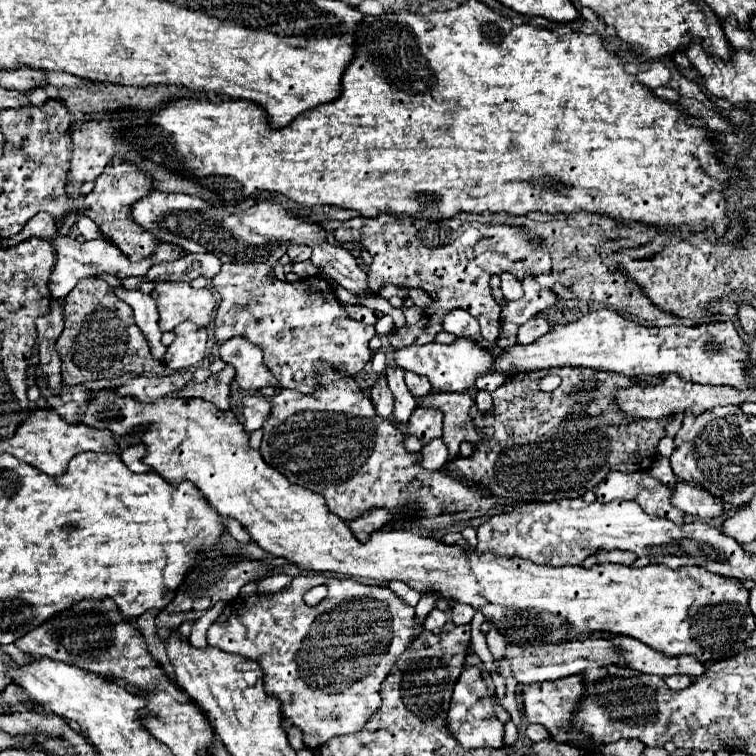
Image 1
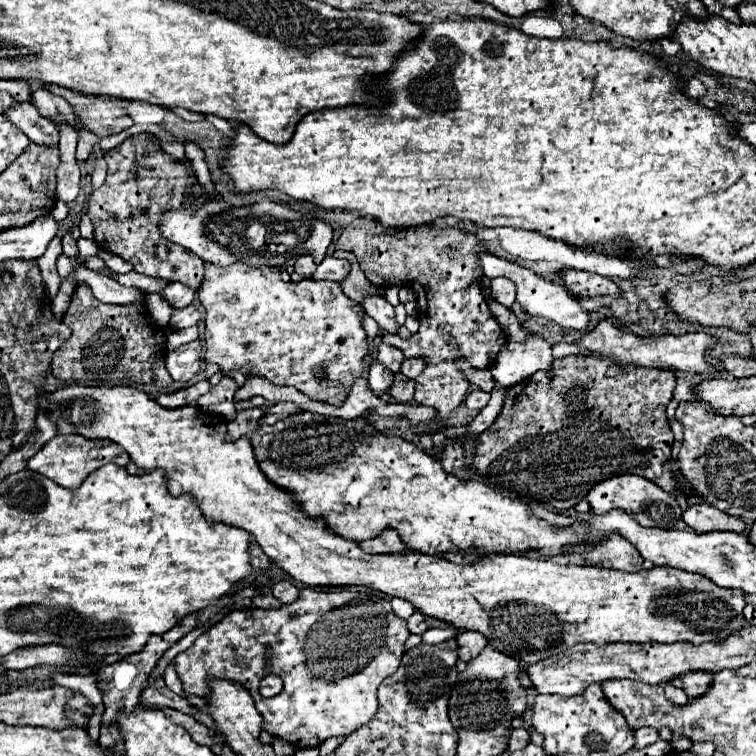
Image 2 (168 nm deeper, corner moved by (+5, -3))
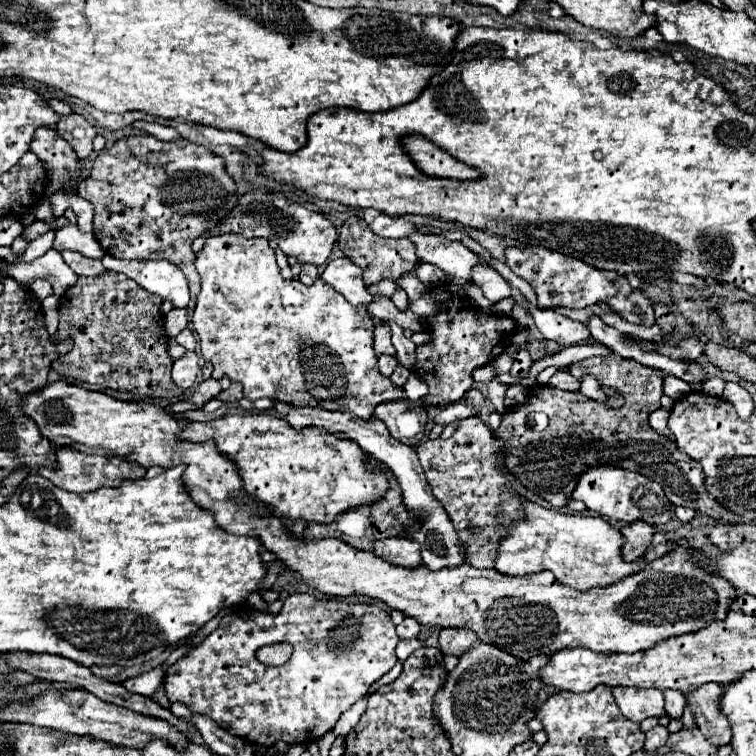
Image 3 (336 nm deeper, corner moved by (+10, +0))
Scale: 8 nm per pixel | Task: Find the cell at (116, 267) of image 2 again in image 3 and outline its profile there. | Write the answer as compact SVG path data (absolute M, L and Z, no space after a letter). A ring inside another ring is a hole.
M104 255L102 265L110 271L124 273L142 289L156 293L166 301L172 301L174 307L188 305L188 279L184 277L182 269L178 269L170 261L124 261L112 255Z

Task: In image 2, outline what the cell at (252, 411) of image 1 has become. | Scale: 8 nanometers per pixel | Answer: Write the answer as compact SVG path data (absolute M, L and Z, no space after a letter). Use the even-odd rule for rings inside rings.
M273 404L263 416L261 416L261 420L259 420L259 424L275 424L277 420L281 420L281 418L285 418L285 416L289 416L289 414L293 414L293 412L299 412L299 408L295 406L295 404Z

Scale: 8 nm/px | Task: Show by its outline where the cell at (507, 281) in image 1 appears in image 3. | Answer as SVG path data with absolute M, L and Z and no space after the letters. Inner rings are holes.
M476 265L476 269L472 269L472 277L470 283L478 285L484 293L484 297L488 297L492 303L510 297L510 285L504 277L500 277L490 265Z

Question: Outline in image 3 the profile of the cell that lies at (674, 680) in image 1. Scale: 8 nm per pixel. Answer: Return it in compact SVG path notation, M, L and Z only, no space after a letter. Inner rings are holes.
M666 689L664 697L666 697L666 715L670 719L680 719L686 707L686 697L680 691L672 691L672 689Z

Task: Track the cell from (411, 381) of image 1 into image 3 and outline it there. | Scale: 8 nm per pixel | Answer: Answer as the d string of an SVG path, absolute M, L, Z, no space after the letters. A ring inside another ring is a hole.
M216 235L216 237L208 237L204 247L200 249L200 253L196 253L196 269L202 277L202 291L198 295L198 303L192 315L192 325L200 337L200 351L204 355L206 361L210 361L214 365L214 379L220 379L222 375L230 377L232 381L238 381L244 385L244 397L248 397L250 401L268 397L272 401L284 401L288 405L316 405L320 409L326 411L350 411L360 419L368 419L374 413L374 407L380 403L388 403L388 401L396 401L396 399L404 399L406 393L404 389L398 389L392 385L392 381L388 377L384 377L378 369L376 369L376 353L372 349L372 333L374 333L374 319L370 317L370 313L364 307L352 307L340 293L336 293L336 289L332 289L328 283L324 281L316 281L316 285L302 285L298 279L284 279L280 275L280 269L276 265L276 255L270 249L266 239L246 239L240 235Z

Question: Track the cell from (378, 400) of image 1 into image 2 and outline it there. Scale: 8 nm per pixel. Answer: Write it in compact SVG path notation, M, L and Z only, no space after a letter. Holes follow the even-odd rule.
M373 362L371 364L371 370L369 370L369 386L371 386L371 390L377 396L381 396L381 394L385 394L389 390L389 386L393 384L393 378L395 376L383 364L379 364L379 362Z

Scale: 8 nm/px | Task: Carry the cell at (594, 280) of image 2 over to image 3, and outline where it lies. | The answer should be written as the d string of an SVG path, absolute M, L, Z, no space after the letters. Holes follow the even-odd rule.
M508 247L504 251L506 265L522 279L526 279L532 289L538 295L538 307L540 309L556 309L556 307L568 307L568 309L584 309L588 305L606 303L612 307L620 317L624 317L628 323L636 325L654 325L654 309L652 301L636 287L628 283L626 277L618 273L606 273L592 265L586 265L584 261L578 261L574 257L562 255L558 251L548 251L544 247Z

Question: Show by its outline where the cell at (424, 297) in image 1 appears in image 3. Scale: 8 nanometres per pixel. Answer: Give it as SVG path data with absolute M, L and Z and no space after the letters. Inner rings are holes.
M378 281L374 285L368 285L368 291L372 295L380 295L380 297L392 297L392 293L396 291L396 283L392 281Z

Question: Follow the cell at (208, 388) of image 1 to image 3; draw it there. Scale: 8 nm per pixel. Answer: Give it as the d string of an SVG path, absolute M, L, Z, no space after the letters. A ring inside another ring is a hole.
M232 383L230 389L226 389L226 391L222 391L222 393L218 395L220 401L240 401L242 397L244 397L244 395L242 395L242 389L240 389L240 385L236 385L236 383Z

